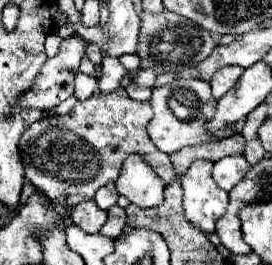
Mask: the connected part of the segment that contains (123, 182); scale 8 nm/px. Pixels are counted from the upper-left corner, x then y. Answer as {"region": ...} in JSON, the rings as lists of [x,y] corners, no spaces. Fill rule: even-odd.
{"region":[[[127,155],[115,187],[119,195],[139,207],[157,207],[163,203],[165,183],[149,167],[149,163],[141,159],[141,155]]]}

